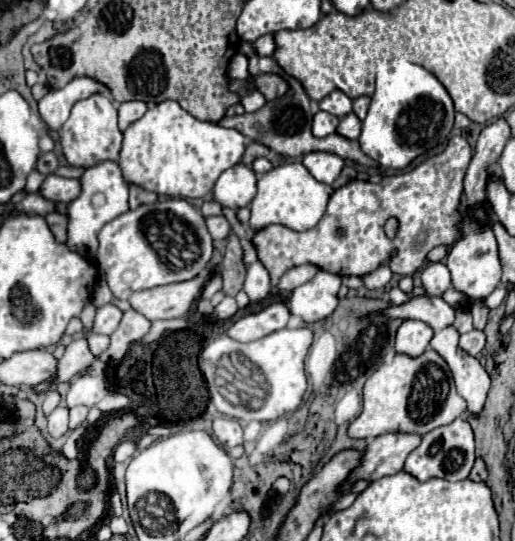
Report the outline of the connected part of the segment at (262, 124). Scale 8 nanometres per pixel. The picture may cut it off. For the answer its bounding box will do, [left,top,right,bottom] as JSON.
[220,41,376,165]

